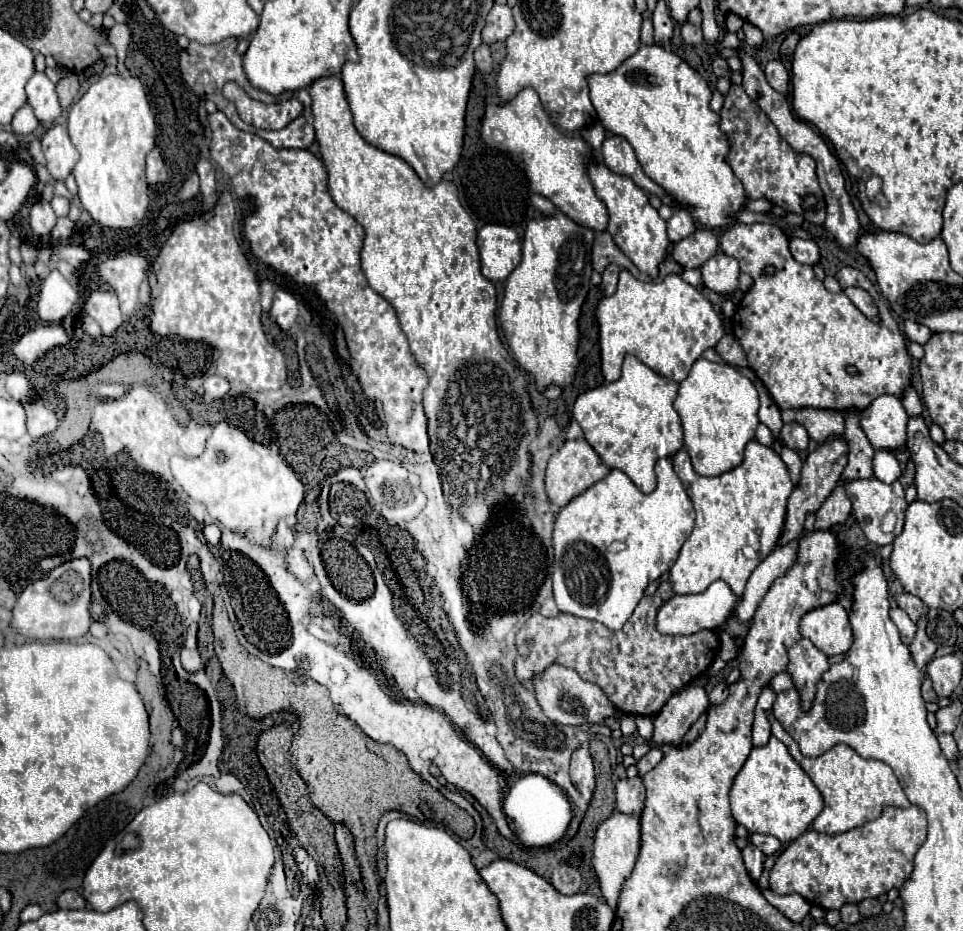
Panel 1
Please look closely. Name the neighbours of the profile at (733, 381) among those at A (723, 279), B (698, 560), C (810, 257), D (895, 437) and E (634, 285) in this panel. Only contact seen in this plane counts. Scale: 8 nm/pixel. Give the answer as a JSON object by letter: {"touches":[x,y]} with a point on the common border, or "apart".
{"A":"apart","B":{"touches":[721,473]},"C":"apart","D":"apart","E":{"touches":[689,371]}}

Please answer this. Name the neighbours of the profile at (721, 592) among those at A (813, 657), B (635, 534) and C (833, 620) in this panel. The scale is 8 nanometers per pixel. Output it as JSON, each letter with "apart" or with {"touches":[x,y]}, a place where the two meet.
{"A":"apart","B":"apart","C":"apart"}

